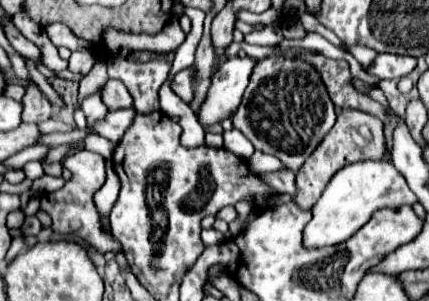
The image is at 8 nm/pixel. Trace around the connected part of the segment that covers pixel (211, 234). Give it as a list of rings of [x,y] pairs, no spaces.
[[[203,229],[203,231],[201,231],[201,241],[203,241],[205,247],[217,245],[217,243],[223,241],[223,235],[221,235],[219,231],[215,231],[215,229]]]

